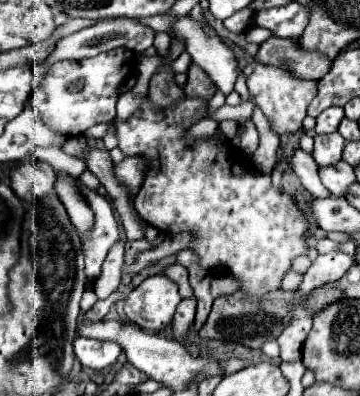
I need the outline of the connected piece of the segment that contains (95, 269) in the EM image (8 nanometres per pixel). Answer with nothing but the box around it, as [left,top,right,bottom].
[82,188,118,282]

